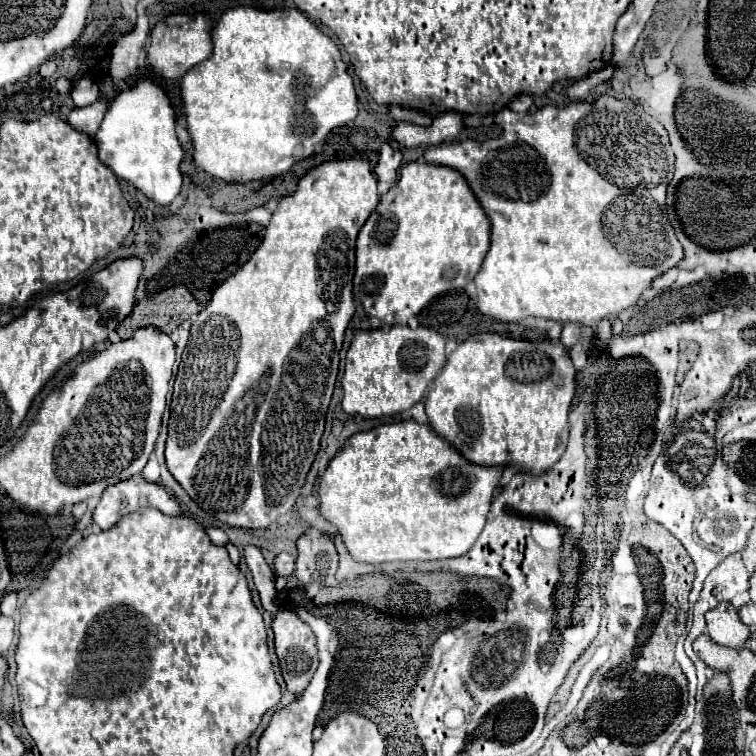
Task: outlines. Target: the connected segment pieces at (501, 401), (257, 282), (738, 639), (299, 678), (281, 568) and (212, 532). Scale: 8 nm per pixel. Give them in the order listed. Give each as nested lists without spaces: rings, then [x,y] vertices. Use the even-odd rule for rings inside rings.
[[[485,334],[485,338],[469,338],[465,342],[461,342],[447,358],[445,368],[441,370],[441,374],[433,380],[433,386],[427,394],[425,400],[425,412],[429,416],[429,424],[431,428],[441,434],[445,440],[449,440],[457,450],[461,450],[461,454],[481,466],[519,466],[523,472],[533,472],[533,474],[541,474],[547,468],[551,468],[561,454],[565,452],[567,446],[567,436],[569,436],[569,410],[571,410],[571,402],[575,396],[575,366],[569,358],[569,352],[565,346],[561,344],[553,344],[553,342],[523,342],[523,340],[511,340],[511,338],[501,338],[497,334]]]
[[[345,158],[345,160],[333,160],[327,164],[321,164],[307,172],[299,180],[297,192],[283,198],[277,204],[277,210],[273,212],[271,224],[265,230],[261,246],[253,252],[251,260],[231,278],[227,278],[215,292],[211,302],[199,312],[199,316],[193,318],[191,326],[191,338],[187,342],[187,348],[183,350],[183,358],[179,364],[177,380],[175,380],[175,392],[171,400],[171,418],[169,418],[169,436],[167,436],[167,448],[165,448],[165,460],[167,468],[173,474],[173,478],[183,486],[183,490],[191,496],[191,500],[205,510],[207,514],[215,516],[219,522],[245,528],[245,530],[267,530],[277,522],[279,516],[289,512],[305,484],[307,472],[311,470],[311,464],[315,460],[315,454],[319,450],[319,442],[325,430],[325,414],[331,402],[331,394],[335,388],[337,378],[337,366],[339,366],[339,350],[343,344],[343,334],[347,330],[347,324],[351,316],[355,314],[355,298],[353,298],[353,274],[355,274],[355,240],[369,218],[369,214],[375,210],[379,202],[377,194],[377,178],[365,158]]]
[[[721,602],[715,610],[709,610],[705,618],[711,640],[721,646],[741,648],[749,638],[749,626],[739,620],[735,606],[729,602]]]
[[[281,610],[277,612],[273,620],[273,632],[275,632],[275,652],[279,658],[281,674],[287,682],[287,690],[293,694],[301,694],[305,686],[311,682],[317,666],[319,666],[319,656],[317,656],[317,644],[313,642],[313,630],[291,610]]]
[[[281,552],[275,560],[277,576],[291,576],[295,572],[295,556],[289,552]]]
[[[205,526],[205,530],[207,530],[207,536],[211,538],[211,542],[213,544],[219,544],[219,546],[225,546],[227,542],[229,542],[229,538],[227,538],[227,534],[221,530],[221,528],[215,528],[215,526]]]

